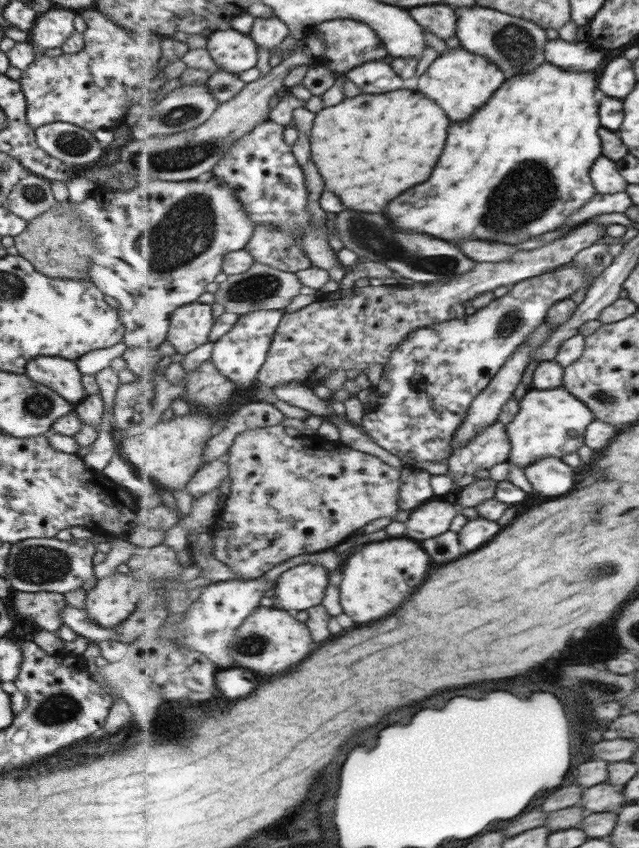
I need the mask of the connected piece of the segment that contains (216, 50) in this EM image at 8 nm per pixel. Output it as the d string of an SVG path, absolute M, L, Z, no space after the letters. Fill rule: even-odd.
M237 30L215 31L207 39L208 51L223 71L237 73L257 66L257 43Z

